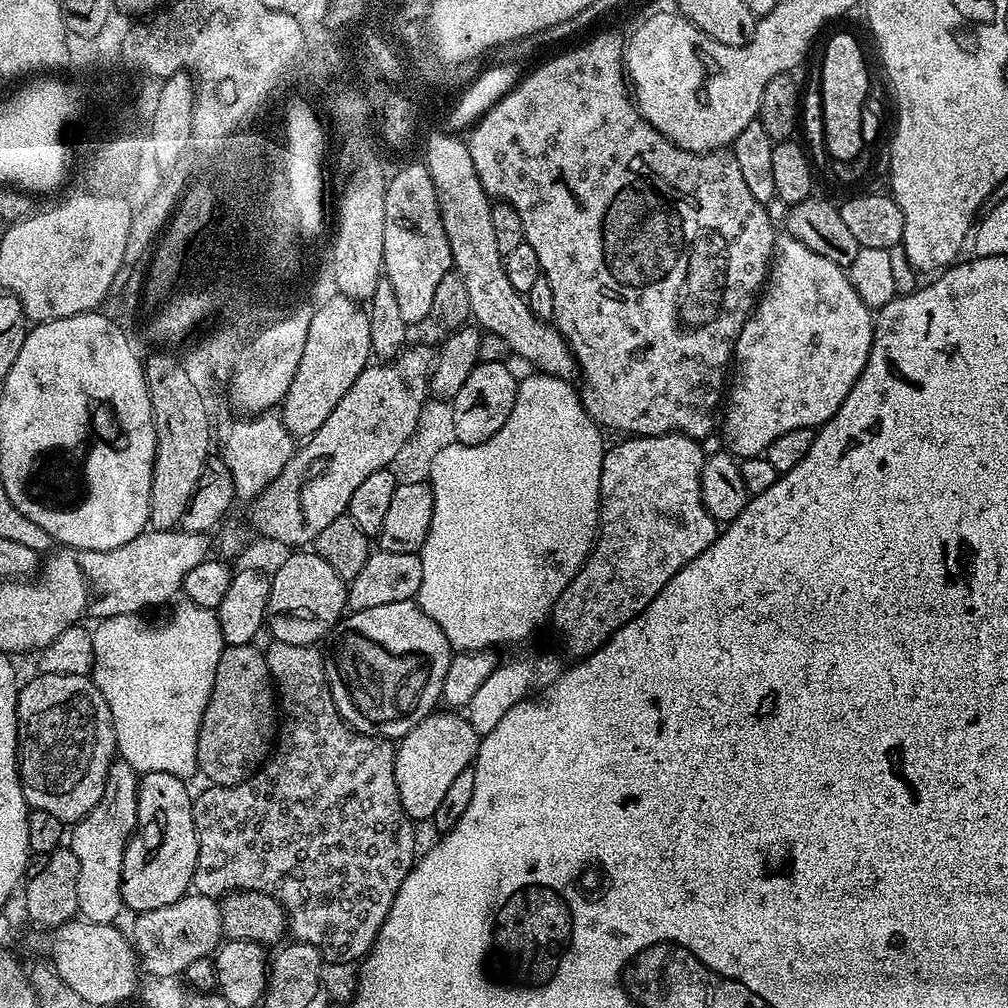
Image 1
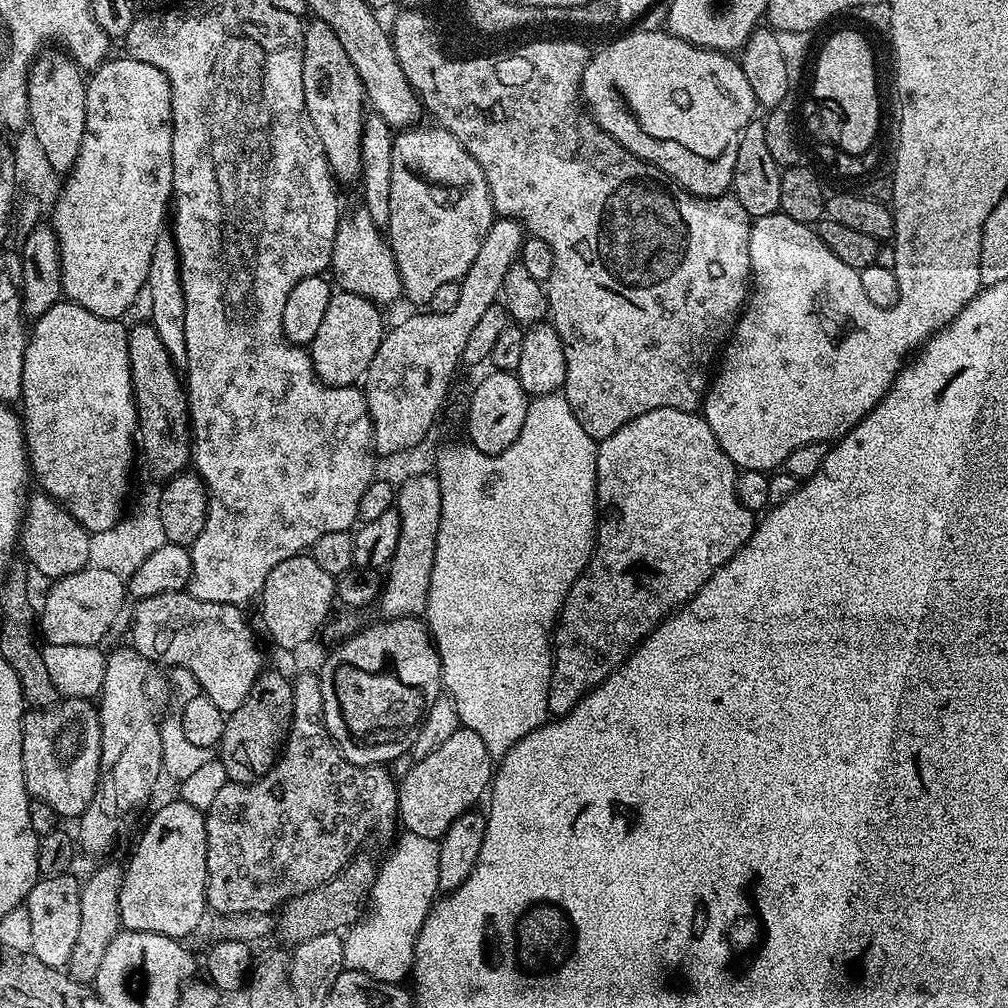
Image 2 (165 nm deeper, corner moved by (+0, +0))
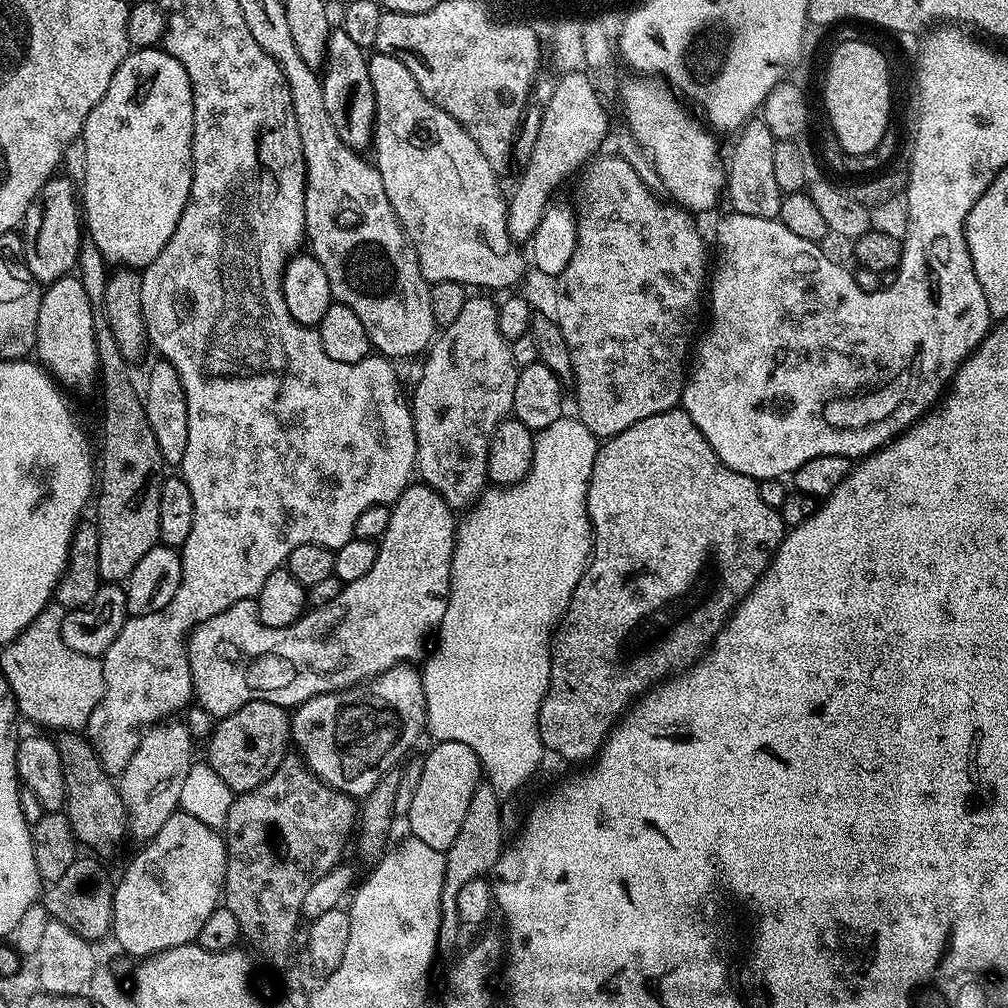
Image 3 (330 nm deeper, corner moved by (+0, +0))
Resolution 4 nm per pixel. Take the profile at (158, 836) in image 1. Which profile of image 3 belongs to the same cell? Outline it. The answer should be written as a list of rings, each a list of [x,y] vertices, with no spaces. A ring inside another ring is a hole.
[[[177,810],[154,834],[154,838],[128,864],[124,877],[114,884],[113,920],[111,935],[116,936],[121,948],[135,958],[153,956],[174,946],[191,944],[197,939],[210,914],[221,903],[224,875],[228,869],[228,846],[225,837],[206,822],[198,822],[188,812]]]

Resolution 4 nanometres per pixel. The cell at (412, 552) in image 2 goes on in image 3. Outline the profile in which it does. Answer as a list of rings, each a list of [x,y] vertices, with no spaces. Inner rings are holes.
[[[423,482],[409,484],[391,509],[390,526],[378,541],[374,566],[362,578],[343,585],[334,602],[305,611],[290,626],[275,628],[262,623],[255,599],[239,600],[193,630],[188,638],[188,657],[198,704],[200,700],[201,706],[215,718],[234,714],[234,710],[252,700],[274,702],[279,708],[292,710],[318,694],[355,688],[400,664],[411,665],[416,662],[412,660],[425,659],[424,639],[439,629],[442,614],[446,614],[458,520],[452,517],[454,509]]]

